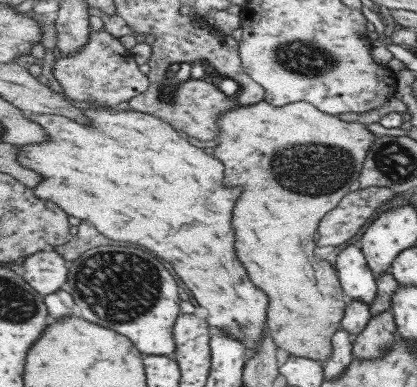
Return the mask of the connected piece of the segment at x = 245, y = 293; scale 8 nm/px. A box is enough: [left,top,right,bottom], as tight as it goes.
[17,107,267,352]

